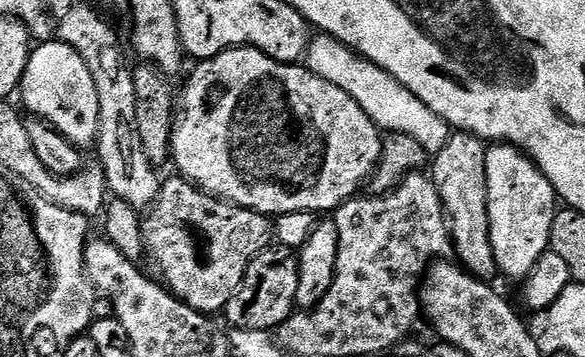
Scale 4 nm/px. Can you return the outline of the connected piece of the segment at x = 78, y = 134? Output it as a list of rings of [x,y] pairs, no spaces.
[[[44,41],[37,47],[29,54],[20,77],[18,95],[24,98],[23,110],[28,110],[29,116],[52,124],[55,131],[81,149],[87,148],[87,143],[95,144],[99,133],[98,94],[82,57],[70,49],[70,45],[59,41]]]

